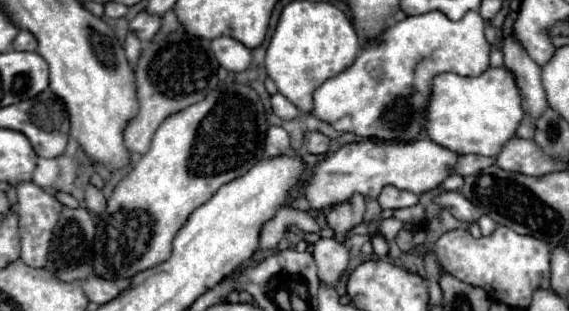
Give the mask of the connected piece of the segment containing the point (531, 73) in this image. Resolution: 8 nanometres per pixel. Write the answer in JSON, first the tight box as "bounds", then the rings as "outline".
{"bounds":[503,37,547,139],"outline":[[[505,37],[503,55],[505,55],[505,67],[515,77],[525,111],[525,117],[515,135],[523,139],[533,139],[537,115],[541,115],[541,111],[545,111],[547,107],[545,89],[541,83],[541,67],[533,59],[529,59],[527,51],[513,37]]]}

